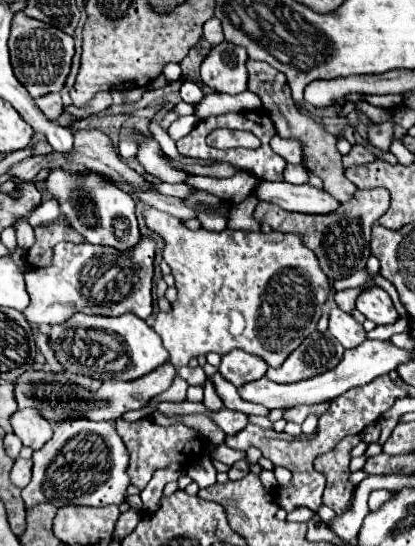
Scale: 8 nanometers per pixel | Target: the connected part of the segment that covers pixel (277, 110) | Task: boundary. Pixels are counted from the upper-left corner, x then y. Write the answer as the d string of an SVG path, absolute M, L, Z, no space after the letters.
M247 61L247 71L249 71L249 91L257 93L263 101L263 107L267 109L269 117L275 123L277 135L281 135L283 139L297 139L303 145L303 163L305 167L315 173L323 185L325 191L329 195L333 195L337 201L349 201L354 196L357 187L343 175L343 167L341 167L341 153L337 151L337 139L327 133L311 115L305 115L299 111L297 103L291 99L291 91L289 85L285 81L285 75L277 69L273 69L271 65L263 63L263 61Z

